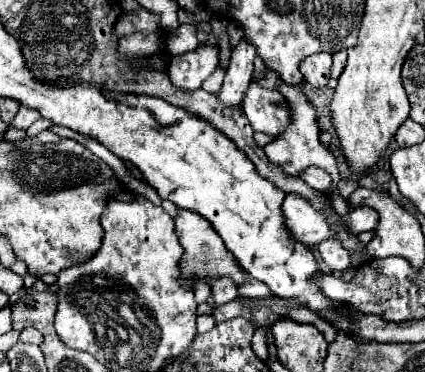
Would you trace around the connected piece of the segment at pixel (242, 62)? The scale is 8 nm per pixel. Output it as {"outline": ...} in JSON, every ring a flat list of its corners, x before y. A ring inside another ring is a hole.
{"outline":[[241,39,231,53,231,63,225,73,223,87,217,93,223,105,239,105,243,101,243,95,253,77,253,59,255,47,247,39]]}

